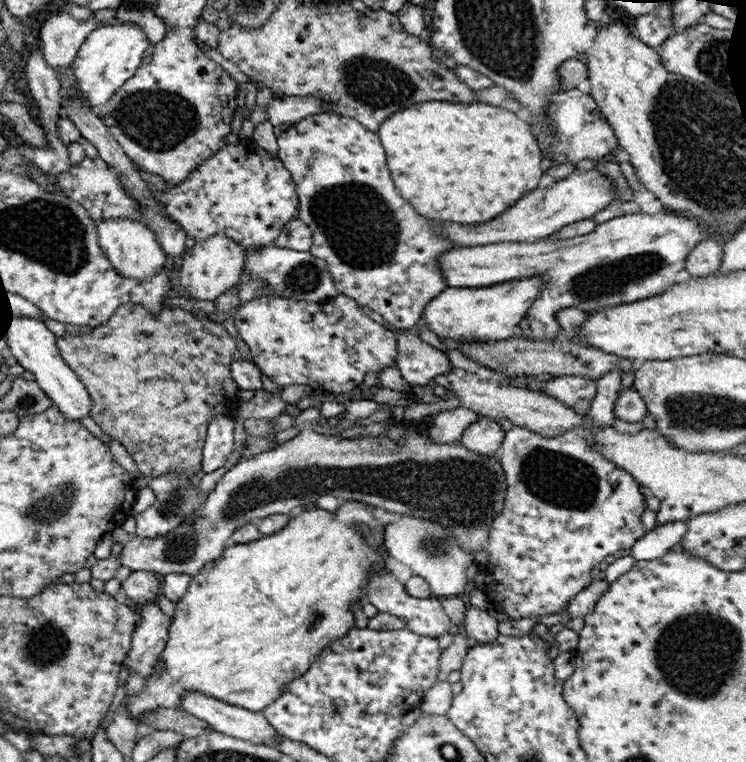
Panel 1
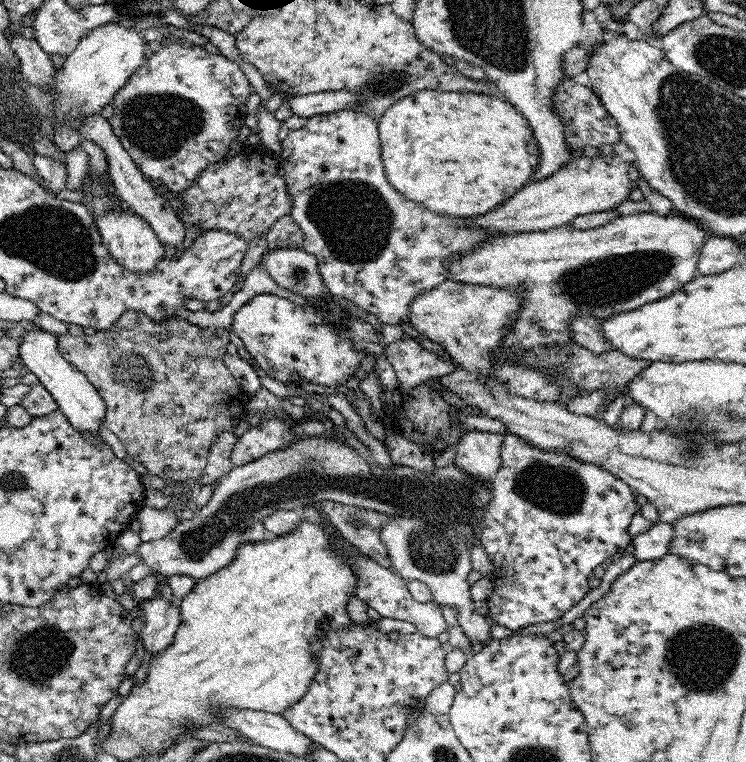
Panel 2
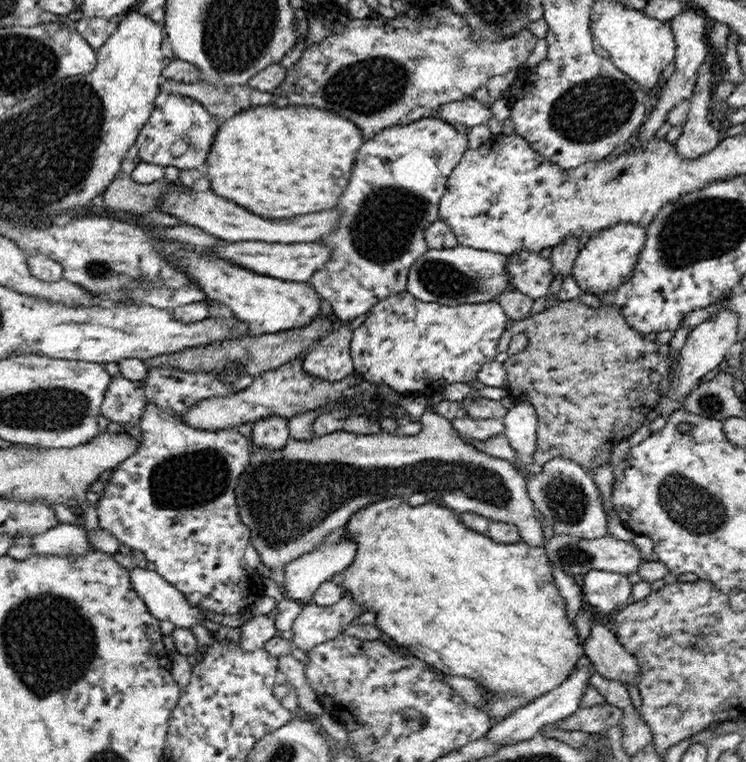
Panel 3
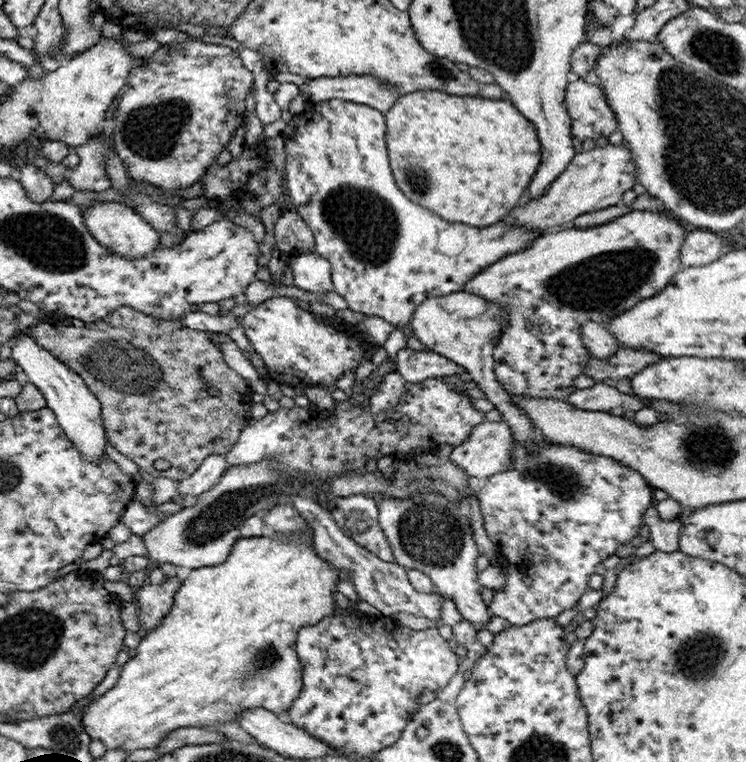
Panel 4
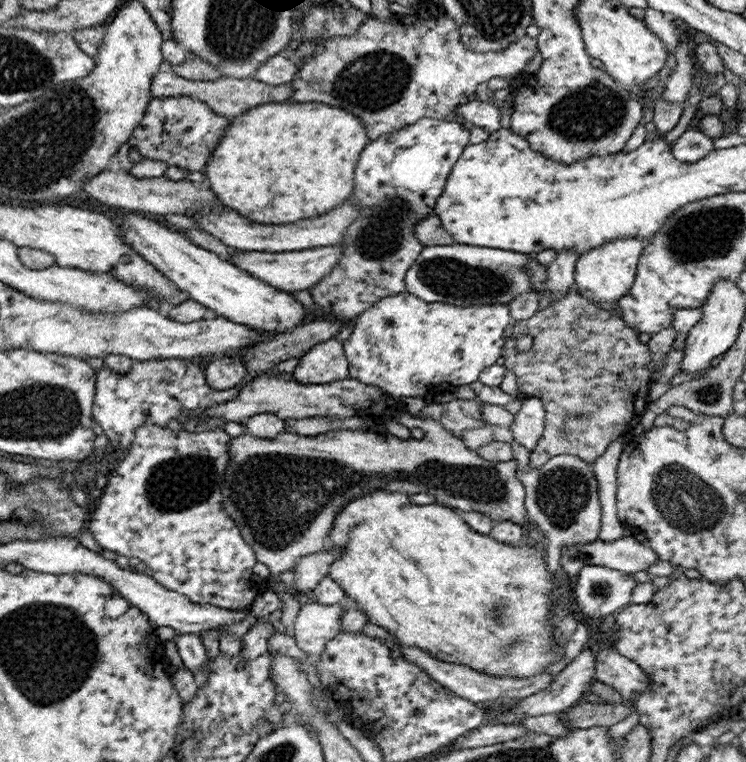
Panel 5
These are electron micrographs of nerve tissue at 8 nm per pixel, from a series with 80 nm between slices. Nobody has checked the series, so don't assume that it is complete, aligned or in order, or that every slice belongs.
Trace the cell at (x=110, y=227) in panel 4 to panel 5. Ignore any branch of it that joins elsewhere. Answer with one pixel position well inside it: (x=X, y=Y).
(x=603, y=273)

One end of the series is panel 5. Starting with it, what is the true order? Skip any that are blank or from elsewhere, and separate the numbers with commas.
5, 3, 1, 2, 4

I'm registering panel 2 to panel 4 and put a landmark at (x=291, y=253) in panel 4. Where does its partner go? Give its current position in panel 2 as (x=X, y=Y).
(x=277, y=250)

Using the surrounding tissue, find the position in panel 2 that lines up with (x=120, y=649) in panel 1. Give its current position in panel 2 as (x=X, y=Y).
(x=124, y=654)

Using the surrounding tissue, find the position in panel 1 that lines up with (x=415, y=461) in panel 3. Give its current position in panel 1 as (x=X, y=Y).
(x=329, y=463)

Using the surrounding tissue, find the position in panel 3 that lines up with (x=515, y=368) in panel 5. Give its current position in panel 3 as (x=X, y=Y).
(x=509, y=368)

